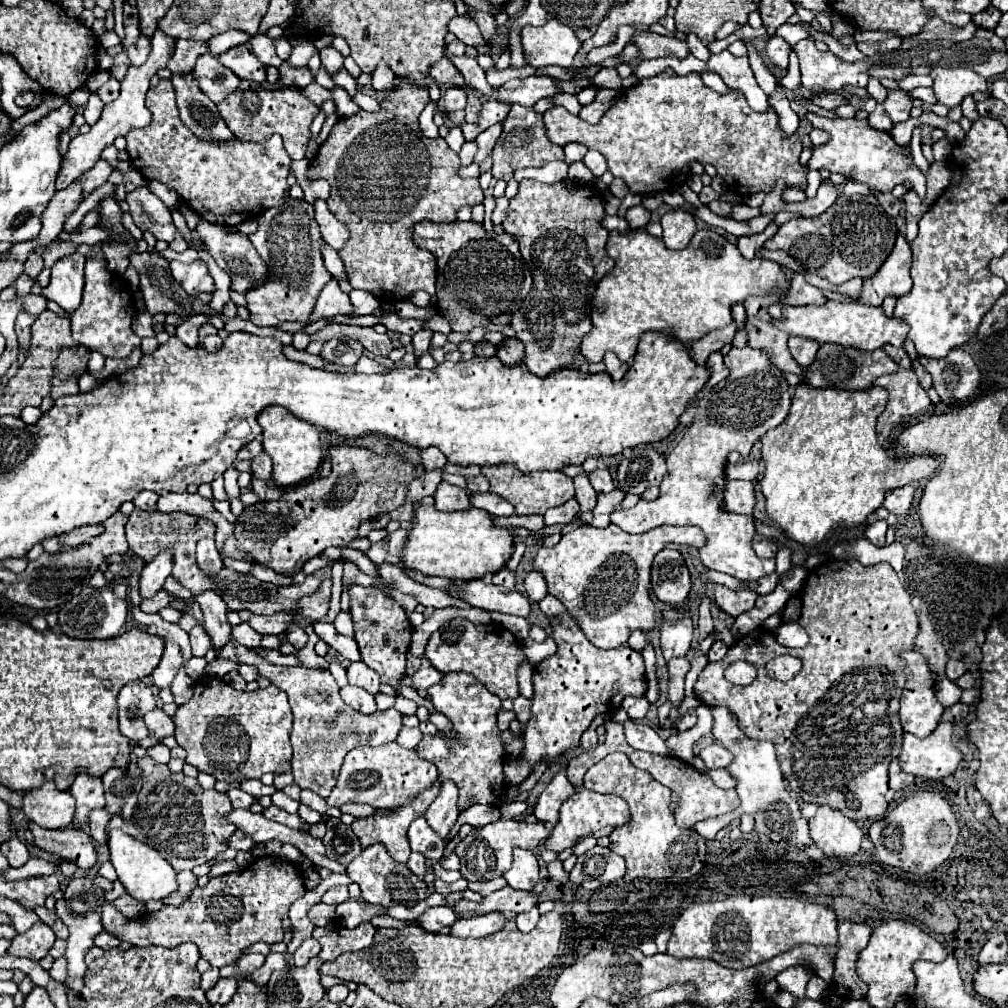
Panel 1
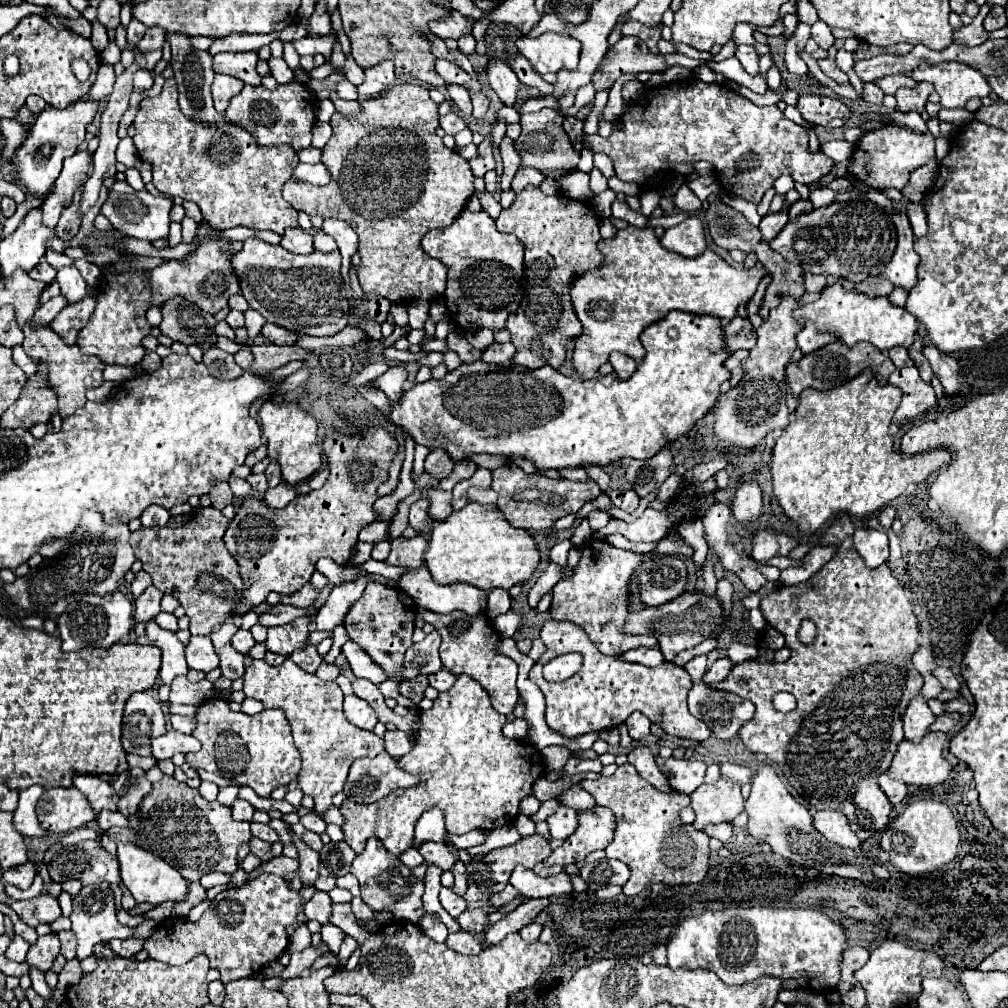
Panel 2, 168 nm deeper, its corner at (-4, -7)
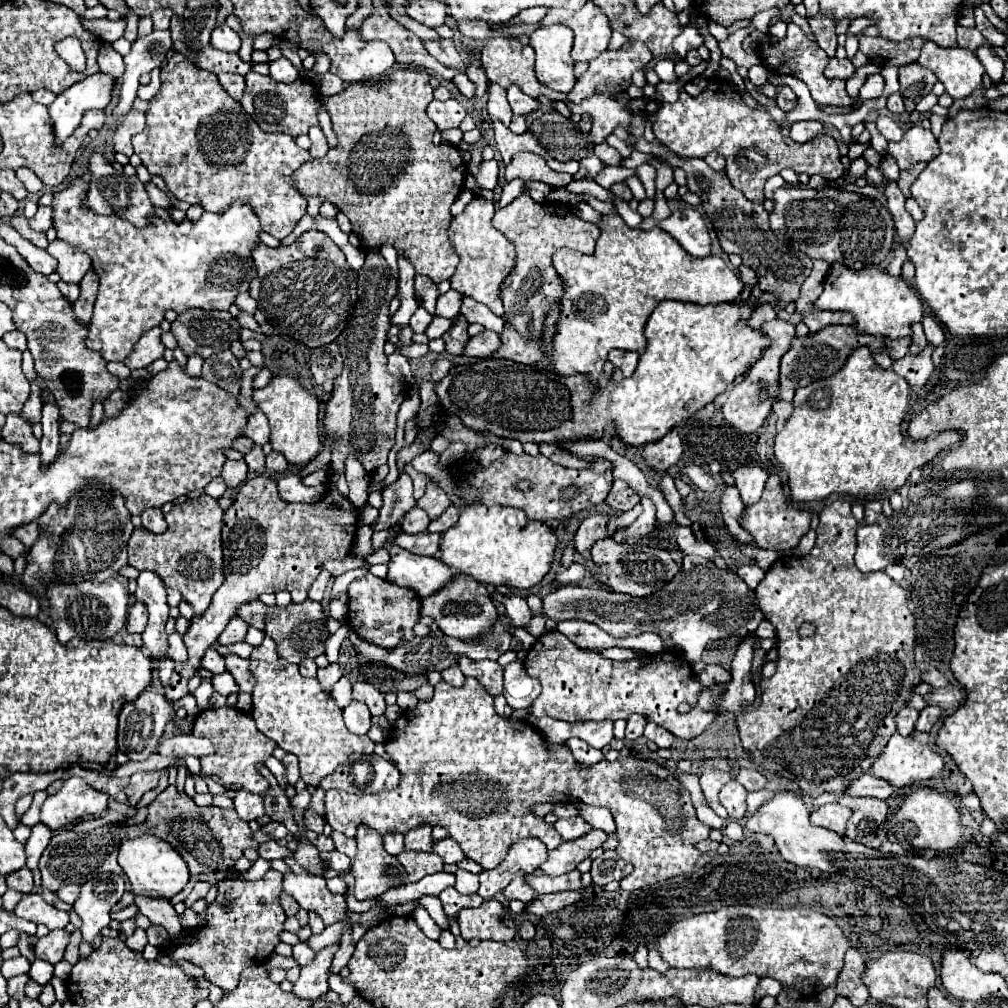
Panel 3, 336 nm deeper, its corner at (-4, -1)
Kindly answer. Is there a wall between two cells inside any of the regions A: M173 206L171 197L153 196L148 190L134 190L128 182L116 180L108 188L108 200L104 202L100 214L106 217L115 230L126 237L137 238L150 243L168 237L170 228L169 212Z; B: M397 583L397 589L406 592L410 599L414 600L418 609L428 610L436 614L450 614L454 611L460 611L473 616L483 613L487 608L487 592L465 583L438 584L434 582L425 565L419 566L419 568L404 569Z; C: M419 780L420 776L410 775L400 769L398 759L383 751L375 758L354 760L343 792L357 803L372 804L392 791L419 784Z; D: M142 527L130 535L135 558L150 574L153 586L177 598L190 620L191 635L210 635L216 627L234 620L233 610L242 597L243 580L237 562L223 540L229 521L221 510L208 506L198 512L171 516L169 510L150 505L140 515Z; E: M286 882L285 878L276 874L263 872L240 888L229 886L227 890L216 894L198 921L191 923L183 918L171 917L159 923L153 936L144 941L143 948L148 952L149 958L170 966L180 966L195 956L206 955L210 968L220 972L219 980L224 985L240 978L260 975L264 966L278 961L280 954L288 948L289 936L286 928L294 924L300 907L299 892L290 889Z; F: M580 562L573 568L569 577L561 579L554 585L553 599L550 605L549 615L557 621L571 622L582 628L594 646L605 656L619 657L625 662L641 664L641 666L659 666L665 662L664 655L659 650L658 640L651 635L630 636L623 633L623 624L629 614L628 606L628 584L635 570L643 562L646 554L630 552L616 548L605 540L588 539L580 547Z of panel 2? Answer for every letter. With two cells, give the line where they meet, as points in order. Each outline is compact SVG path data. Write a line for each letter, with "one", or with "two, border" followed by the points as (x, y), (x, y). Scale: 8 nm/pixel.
A: one
B: one
C: one
D: two, border (171, 516), (163, 526), (142, 526)
E: one
F: two, border (658, 647), (634, 647), (618, 656)

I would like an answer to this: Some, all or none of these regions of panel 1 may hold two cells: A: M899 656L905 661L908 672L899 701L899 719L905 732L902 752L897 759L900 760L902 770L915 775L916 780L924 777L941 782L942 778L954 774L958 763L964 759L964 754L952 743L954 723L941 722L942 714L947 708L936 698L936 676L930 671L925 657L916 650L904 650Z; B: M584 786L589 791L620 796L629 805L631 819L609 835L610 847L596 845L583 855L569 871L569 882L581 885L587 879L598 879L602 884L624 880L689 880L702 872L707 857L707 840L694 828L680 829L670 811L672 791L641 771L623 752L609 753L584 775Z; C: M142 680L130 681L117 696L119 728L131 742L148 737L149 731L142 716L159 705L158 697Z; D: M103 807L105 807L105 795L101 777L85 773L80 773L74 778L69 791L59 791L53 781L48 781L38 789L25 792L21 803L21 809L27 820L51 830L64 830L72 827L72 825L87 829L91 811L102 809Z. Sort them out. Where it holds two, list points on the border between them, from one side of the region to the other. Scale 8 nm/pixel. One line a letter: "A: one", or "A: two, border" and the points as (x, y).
A: two, border (941, 722), (923, 737), (911, 732), (905, 732)
B: two, border (608, 848), (611, 848), (623, 859), (626, 869), (622, 877), (623, 879)
C: one
D: two, border (69, 790), (75, 805), (72, 818), (73, 824)

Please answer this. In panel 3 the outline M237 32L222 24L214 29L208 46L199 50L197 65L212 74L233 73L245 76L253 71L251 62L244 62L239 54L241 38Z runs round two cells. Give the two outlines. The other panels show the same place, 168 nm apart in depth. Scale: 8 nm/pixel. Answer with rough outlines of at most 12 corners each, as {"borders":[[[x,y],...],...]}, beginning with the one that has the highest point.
{"borders":[[[222,24],[212,32],[210,45],[239,52],[241,38]],[[208,44],[197,65],[212,74],[245,76],[253,71],[237,52]]]}

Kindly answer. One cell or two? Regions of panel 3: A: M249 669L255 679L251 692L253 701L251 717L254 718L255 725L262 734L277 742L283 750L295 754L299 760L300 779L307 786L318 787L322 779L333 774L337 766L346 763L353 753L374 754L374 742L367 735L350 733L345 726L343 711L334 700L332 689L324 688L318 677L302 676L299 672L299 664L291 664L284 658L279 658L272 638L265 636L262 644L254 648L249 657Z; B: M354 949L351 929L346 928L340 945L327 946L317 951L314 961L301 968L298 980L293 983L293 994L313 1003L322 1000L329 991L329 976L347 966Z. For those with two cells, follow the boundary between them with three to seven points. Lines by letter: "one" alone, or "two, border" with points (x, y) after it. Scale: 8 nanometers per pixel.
A: two, border (278, 656), (271, 662), (249, 659)
B: two, border (337, 945), (331, 960), (331, 972)

